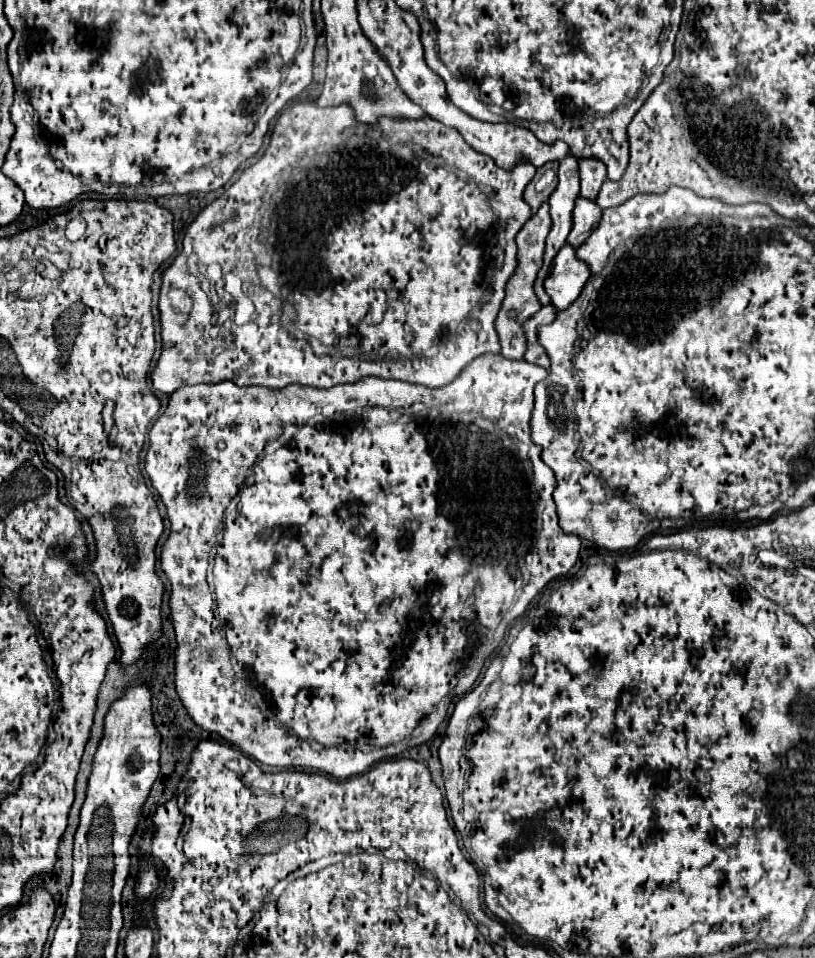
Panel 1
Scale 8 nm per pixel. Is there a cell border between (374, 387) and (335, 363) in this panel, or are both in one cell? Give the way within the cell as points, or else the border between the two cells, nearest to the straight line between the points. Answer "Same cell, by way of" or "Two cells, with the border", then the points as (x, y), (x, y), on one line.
Two cells, with the border (286, 387), (296, 384), (296, 386), (330, 389), (340, 384), (355, 383), (355, 381), (365, 377), (380, 377), (381, 379), (399, 380), (429, 387)

